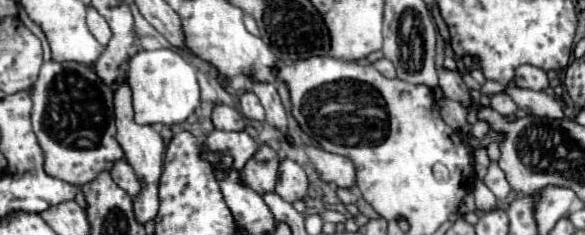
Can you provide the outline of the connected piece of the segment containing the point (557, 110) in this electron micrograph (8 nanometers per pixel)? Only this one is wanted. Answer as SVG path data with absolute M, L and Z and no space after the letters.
M509 86L505 90L519 108L523 108L531 116L547 116L551 120L563 118L563 102L557 96L549 96L547 92L537 90L523 90L517 86Z

